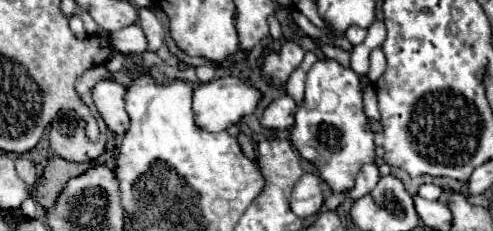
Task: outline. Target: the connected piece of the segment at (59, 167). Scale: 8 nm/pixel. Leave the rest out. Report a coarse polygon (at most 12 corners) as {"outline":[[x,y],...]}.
{"outline":[[48,160],[34,200],[50,210],[68,180],[92,168],[92,162]]}

